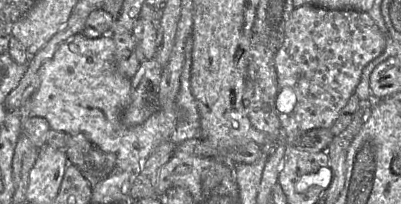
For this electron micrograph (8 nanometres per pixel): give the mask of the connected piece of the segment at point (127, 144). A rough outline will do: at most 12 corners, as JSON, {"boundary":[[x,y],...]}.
{"boundary":[[78,33],[39,69],[31,117],[83,134],[137,176],[176,104],[125,125],[132,80],[110,34]]}

